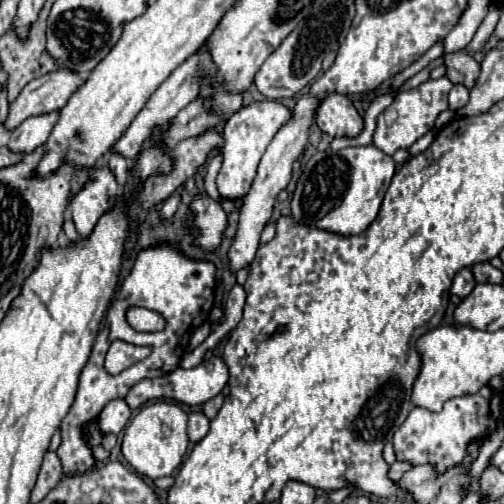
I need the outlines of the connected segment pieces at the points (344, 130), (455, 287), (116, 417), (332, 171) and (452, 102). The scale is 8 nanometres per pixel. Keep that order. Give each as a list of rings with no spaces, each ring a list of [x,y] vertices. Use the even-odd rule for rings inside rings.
[[[329,94],[317,108],[315,116],[321,132],[329,136],[355,138],[363,130],[363,116],[357,112],[353,102],[343,94]]]
[[[463,268],[459,270],[459,274],[453,278],[453,284],[451,284],[451,294],[459,296],[459,298],[465,298],[471,290],[475,288],[475,278],[471,274],[469,268]]]
[[[121,398],[111,400],[99,414],[99,430],[101,434],[119,434],[129,422],[129,418],[131,418],[131,408],[127,406],[127,402]]]
[[[373,144],[343,150],[323,150],[305,164],[291,198],[291,218],[297,224],[313,226],[341,236],[353,236],[367,230],[377,218],[381,200],[395,174],[395,162]]]
[[[455,84],[451,88],[451,94],[449,94],[449,108],[455,112],[455,110],[463,108],[467,102],[469,102],[469,90],[465,86]]]

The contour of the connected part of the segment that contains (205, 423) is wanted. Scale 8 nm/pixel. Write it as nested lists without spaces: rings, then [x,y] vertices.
[[[191,412],[187,430],[189,430],[189,440],[199,442],[209,430],[209,418],[203,412]]]

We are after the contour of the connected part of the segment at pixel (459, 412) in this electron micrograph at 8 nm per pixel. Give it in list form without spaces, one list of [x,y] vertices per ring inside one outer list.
[[[483,386],[477,394],[471,396],[451,398],[449,402],[445,402],[439,414],[429,412],[425,408],[413,408],[407,420],[399,426],[399,430],[393,436],[397,460],[407,460],[413,466],[431,462],[439,472],[443,472],[455,464],[461,464],[469,440],[479,440],[491,434],[501,420],[501,394],[493,392],[489,386]]]

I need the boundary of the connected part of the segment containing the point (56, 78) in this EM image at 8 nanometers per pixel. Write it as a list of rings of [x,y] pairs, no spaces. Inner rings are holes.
[[[59,68],[29,82],[19,94],[19,98],[9,106],[5,128],[13,130],[29,116],[61,110],[71,98],[71,94],[77,92],[83,82],[85,82],[83,76],[67,68]]]

